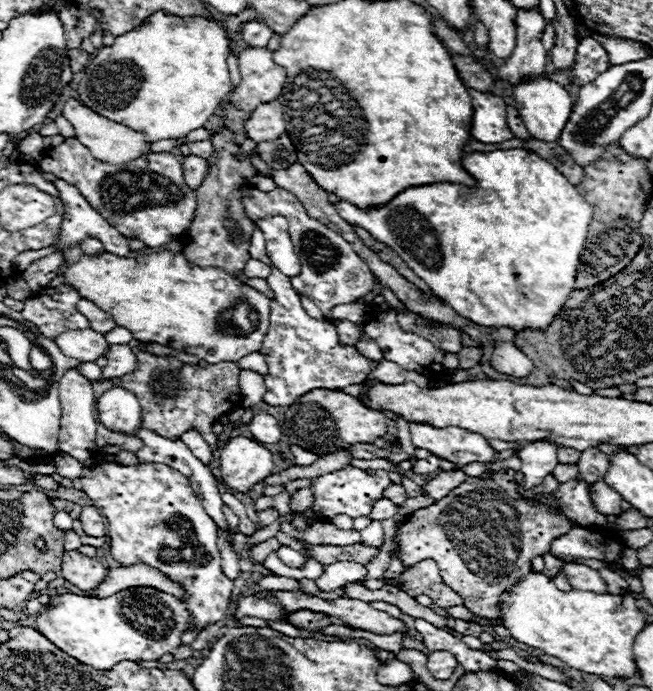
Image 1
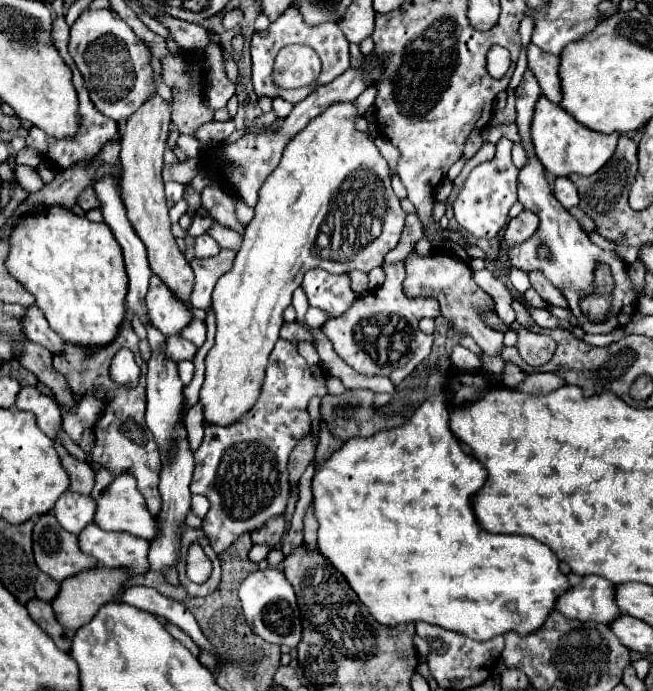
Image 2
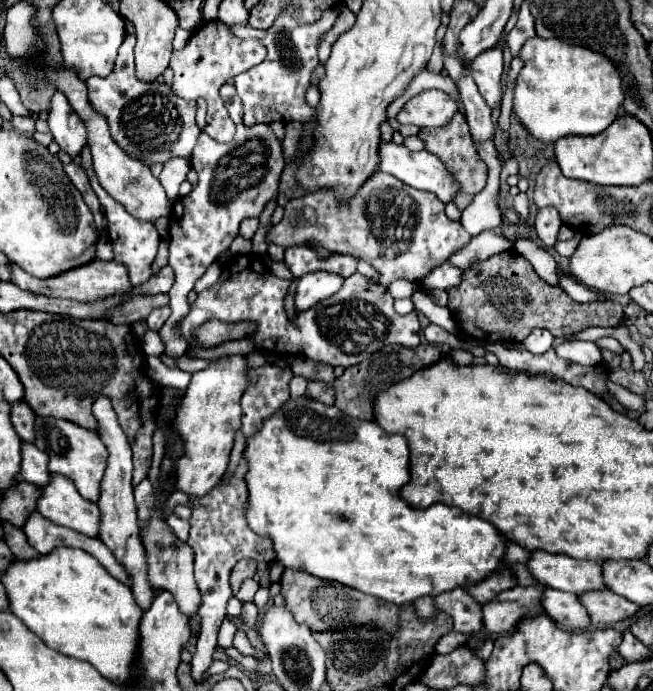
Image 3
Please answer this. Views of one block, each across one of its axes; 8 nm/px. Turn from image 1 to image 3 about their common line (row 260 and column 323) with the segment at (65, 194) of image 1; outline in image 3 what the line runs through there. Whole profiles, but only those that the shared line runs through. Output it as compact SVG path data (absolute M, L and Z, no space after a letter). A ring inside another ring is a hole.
M328 10L320 18L320 22L314 22L314 24L300 24L292 16L282 14L268 30L256 30L250 24L228 26L228 30L234 36L256 38L268 50L268 56L262 64L254 66L248 72L238 74L234 78L238 96L244 102L244 124L246 126L252 126L256 122L270 124L272 120L278 120L284 124L290 120L298 120L298 122L316 120L316 110L306 104L304 94L310 86L310 74L318 64L318 40L322 38L324 32L328 32L332 28L334 20L336 20L334 10Z

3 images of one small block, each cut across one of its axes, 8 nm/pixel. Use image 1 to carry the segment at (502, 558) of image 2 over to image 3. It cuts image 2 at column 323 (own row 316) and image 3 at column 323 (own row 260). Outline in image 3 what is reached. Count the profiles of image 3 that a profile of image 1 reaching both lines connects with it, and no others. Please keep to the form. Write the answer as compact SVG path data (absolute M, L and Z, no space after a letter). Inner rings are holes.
M302 396L302 400L296 400L296 402L288 400L272 418L268 418L264 422L262 430L248 440L246 460L248 460L246 482L248 482L248 492L250 492L250 506L246 512L248 524L254 532L258 532L262 536L268 534L272 538L274 550L276 550L276 560L284 568L302 570L302 572L308 572L322 580L336 580L344 586L356 588L364 594L372 594L376 598L382 598L386 602L400 606L400 604L412 602L422 596L438 596L438 594L454 590L458 586L476 584L476 582L484 580L484 576L494 574L500 568L500 564L504 562L508 540L502 536L502 532L498 532L498 528L494 524L486 522L484 518L470 516L454 506L434 504L430 508L412 508L406 500L400 498L400 488L406 486L408 478L410 478L410 450L408 450L408 440L402 434L388 434L376 422L356 420L352 416L340 414L340 410L336 406L326 406L308 396Z

